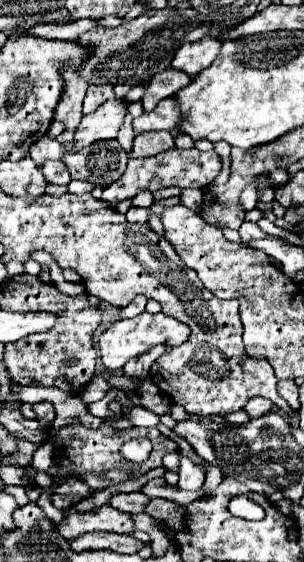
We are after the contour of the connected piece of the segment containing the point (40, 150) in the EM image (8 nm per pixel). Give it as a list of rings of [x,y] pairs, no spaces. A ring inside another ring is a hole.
[[[42,137],[30,147],[30,157],[36,163],[36,167],[42,167],[50,159],[62,159],[64,157],[64,147],[58,143],[58,139],[52,137]]]

